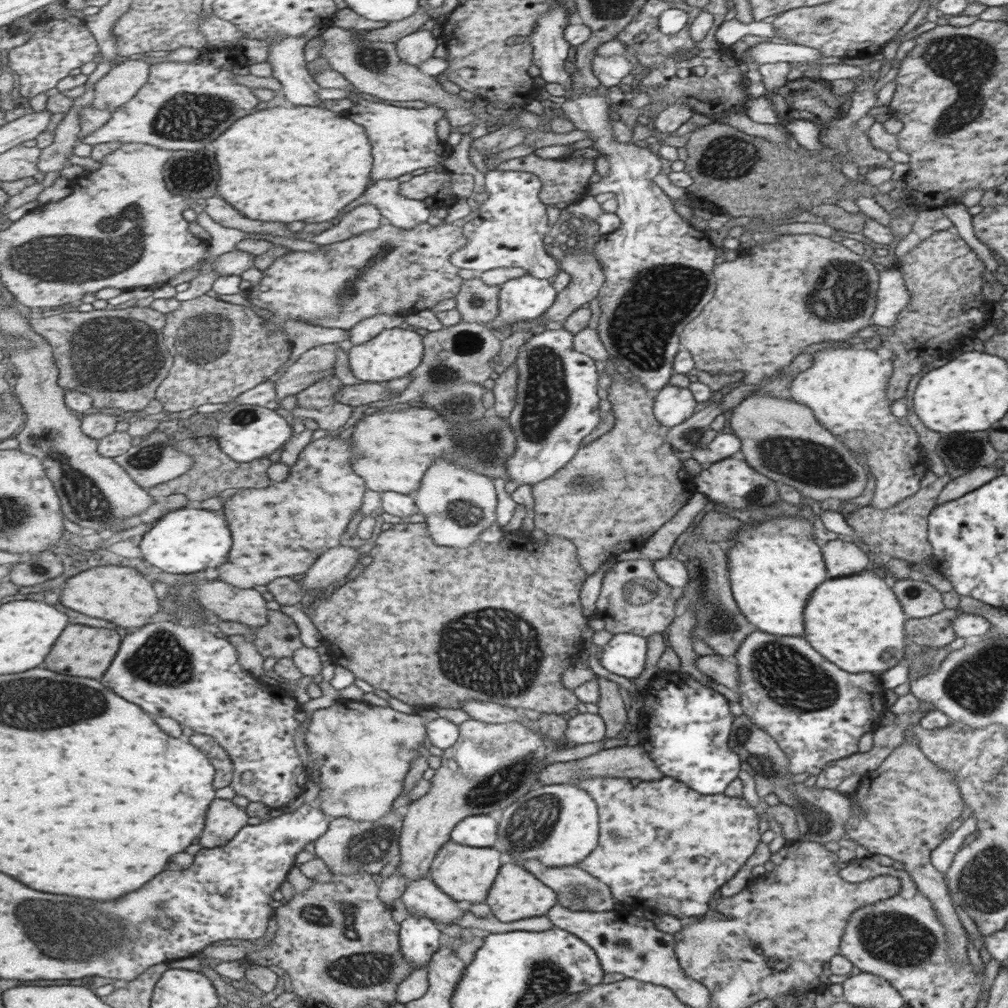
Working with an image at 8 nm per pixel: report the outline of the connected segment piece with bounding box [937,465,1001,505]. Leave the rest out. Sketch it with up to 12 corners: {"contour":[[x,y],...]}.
{"contour":[[975,467],[949,481],[937,504],[963,497],[999,474]]}

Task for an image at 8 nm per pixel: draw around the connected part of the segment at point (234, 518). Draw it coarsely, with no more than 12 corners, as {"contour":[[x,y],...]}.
{"contour":[[353,440],[309,443],[289,476],[223,501],[215,579],[307,573],[368,489]]}

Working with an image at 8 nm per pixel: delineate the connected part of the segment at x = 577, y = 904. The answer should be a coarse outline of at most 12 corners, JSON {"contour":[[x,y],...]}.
{"contour":[[523,860],[557,905],[588,913],[613,911],[605,882],[575,865],[541,866]]}

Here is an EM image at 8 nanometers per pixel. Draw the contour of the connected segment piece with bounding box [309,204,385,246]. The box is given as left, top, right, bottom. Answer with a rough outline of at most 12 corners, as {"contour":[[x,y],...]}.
{"contour":[[360,204],[335,225],[312,236],[319,246],[376,231],[385,220],[378,206]]}

